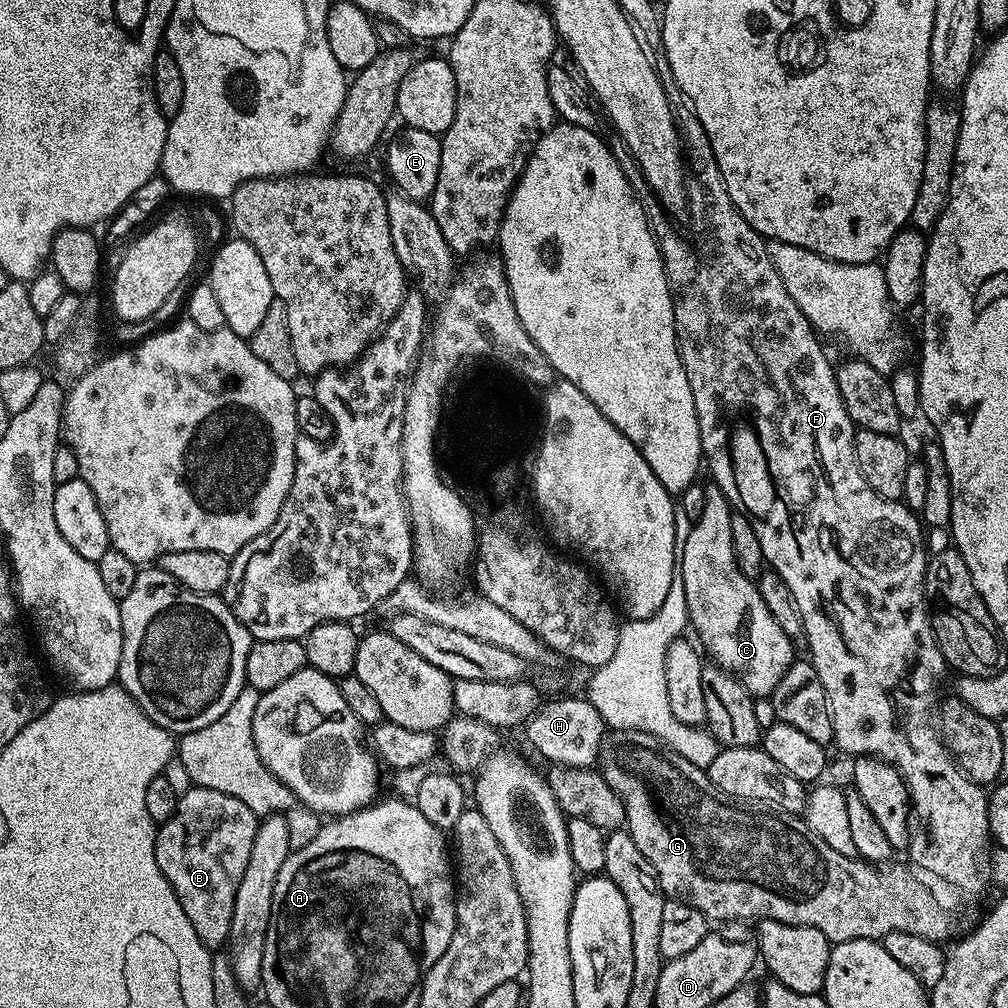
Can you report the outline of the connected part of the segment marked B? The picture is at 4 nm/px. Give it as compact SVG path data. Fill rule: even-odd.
M192 786L178 796L174 814L157 827L154 858L158 858L158 870L162 870L166 882L170 882L178 902L182 902L182 910L186 910L186 918L190 918L190 926L198 930L198 938L202 938L209 950L219 949L228 939L234 898L238 894L242 874L246 874L250 852L254 850L257 823L258 817L250 810L250 806L246 806L246 802L238 802L238 798L222 794L222 790Z

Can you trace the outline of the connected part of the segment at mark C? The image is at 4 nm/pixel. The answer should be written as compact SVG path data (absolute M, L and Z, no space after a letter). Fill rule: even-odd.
M715 482L704 484L706 503L702 506L702 518L693 523L690 538L686 538L686 546L678 552L678 579L686 590L686 610L691 631L696 631L695 639L699 647L706 653L711 663L719 664L732 674L753 698L771 697L774 686L782 682L782 674L797 659L797 649L792 647L790 638L778 622L774 622L774 614L762 602L762 594L757 581L746 578L742 570L738 570L738 562L734 558L734 549L731 545L733 536L734 517L733 509L722 494L722 490Z

